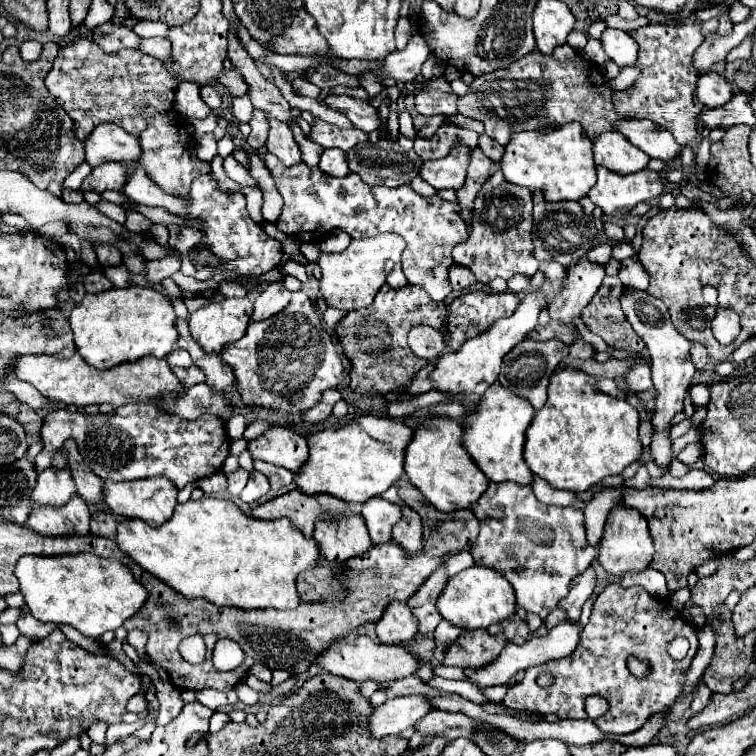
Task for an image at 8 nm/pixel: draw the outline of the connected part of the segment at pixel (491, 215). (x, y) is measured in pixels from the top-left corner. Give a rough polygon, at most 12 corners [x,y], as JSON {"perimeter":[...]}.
{"perimeter":[[500,171],[484,183],[470,239],[452,251],[480,283],[532,255],[532,193]]}

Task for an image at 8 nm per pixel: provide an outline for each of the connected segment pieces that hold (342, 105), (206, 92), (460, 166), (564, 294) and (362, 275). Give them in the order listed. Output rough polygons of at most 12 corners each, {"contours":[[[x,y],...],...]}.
{"contours":[[[328,95],[326,105],[366,133],[384,123],[370,103]],[[214,87],[200,89],[210,109],[222,105],[220,93]],[[458,143],[420,177],[434,189],[460,189],[472,149]],[[576,259],[548,301],[550,317],[570,325],[602,285],[606,265]],[[400,235],[322,253],[320,291],[342,311],[368,307],[398,263]]]}

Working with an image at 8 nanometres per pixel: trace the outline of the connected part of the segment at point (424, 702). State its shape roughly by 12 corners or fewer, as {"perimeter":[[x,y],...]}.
{"perimeter":[[424,695],[390,699],[374,709],[366,731],[398,735],[434,705]]}

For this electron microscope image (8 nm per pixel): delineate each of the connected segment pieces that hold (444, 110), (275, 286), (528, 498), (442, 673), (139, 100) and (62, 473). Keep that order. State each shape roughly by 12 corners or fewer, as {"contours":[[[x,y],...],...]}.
{"contours":[[[440,77],[416,91],[416,111],[456,115],[458,95]],[[280,281],[254,299],[252,321],[280,313],[292,293]],[[530,485],[474,505],[476,565],[542,619],[590,567],[584,513]],[[434,665],[432,673],[444,679],[464,679],[456,667]],[[60,47],[46,87],[84,141],[172,111],[166,65],[138,49]],[[68,469],[38,475],[36,505],[62,507],[76,495]]]}

